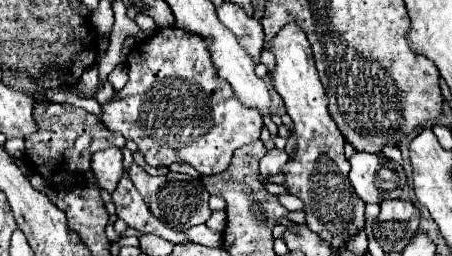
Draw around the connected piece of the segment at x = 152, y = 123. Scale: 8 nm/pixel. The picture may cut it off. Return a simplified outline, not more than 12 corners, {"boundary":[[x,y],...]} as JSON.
{"boundary":[[176,27],[130,49],[106,129],[148,165],[228,169],[260,139],[206,37]]}

